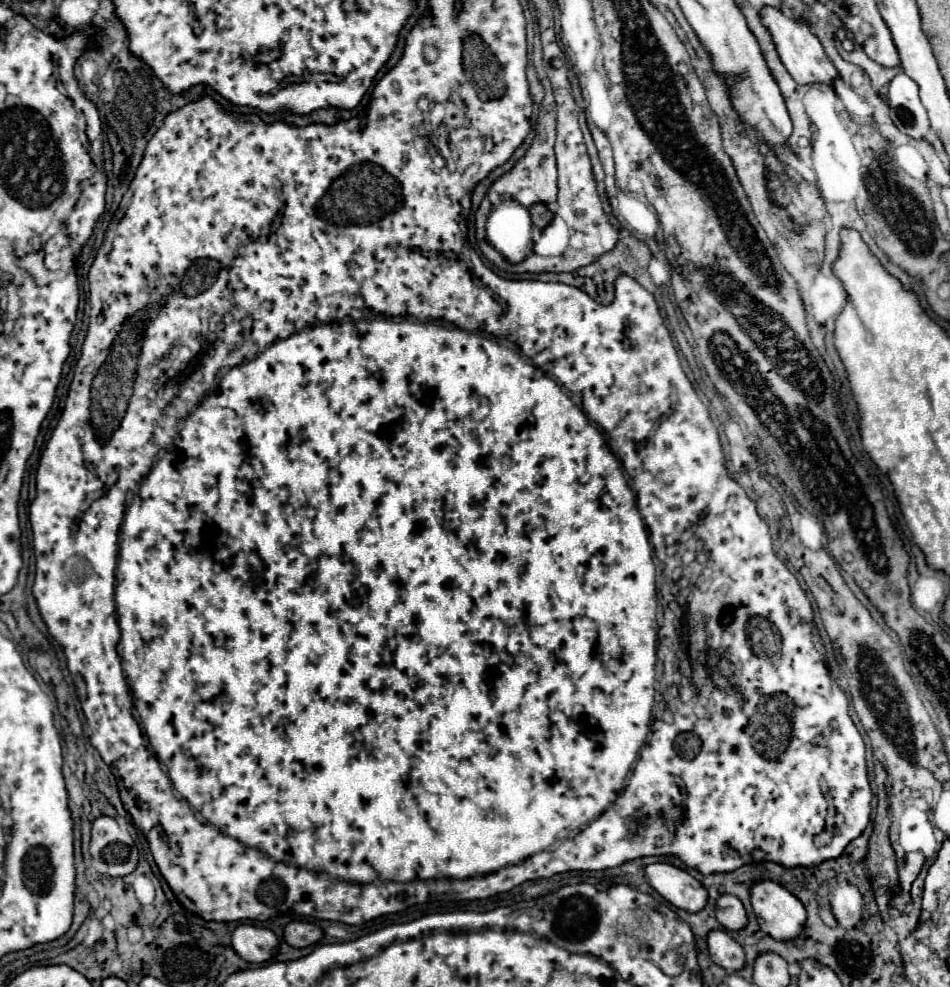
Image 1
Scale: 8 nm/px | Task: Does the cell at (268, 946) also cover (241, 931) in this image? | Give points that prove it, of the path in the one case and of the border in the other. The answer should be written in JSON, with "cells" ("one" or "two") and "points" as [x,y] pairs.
{"cells":"one","points":[[254,935]]}

